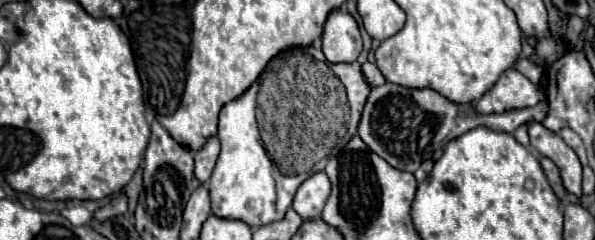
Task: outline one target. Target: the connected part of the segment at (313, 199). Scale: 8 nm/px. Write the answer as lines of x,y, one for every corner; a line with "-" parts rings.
318,171
314,175
310,175
296,191
294,195
294,203
292,209
302,217
302,219
310,219
310,217
320,217
324,203
330,195
330,179
324,171

